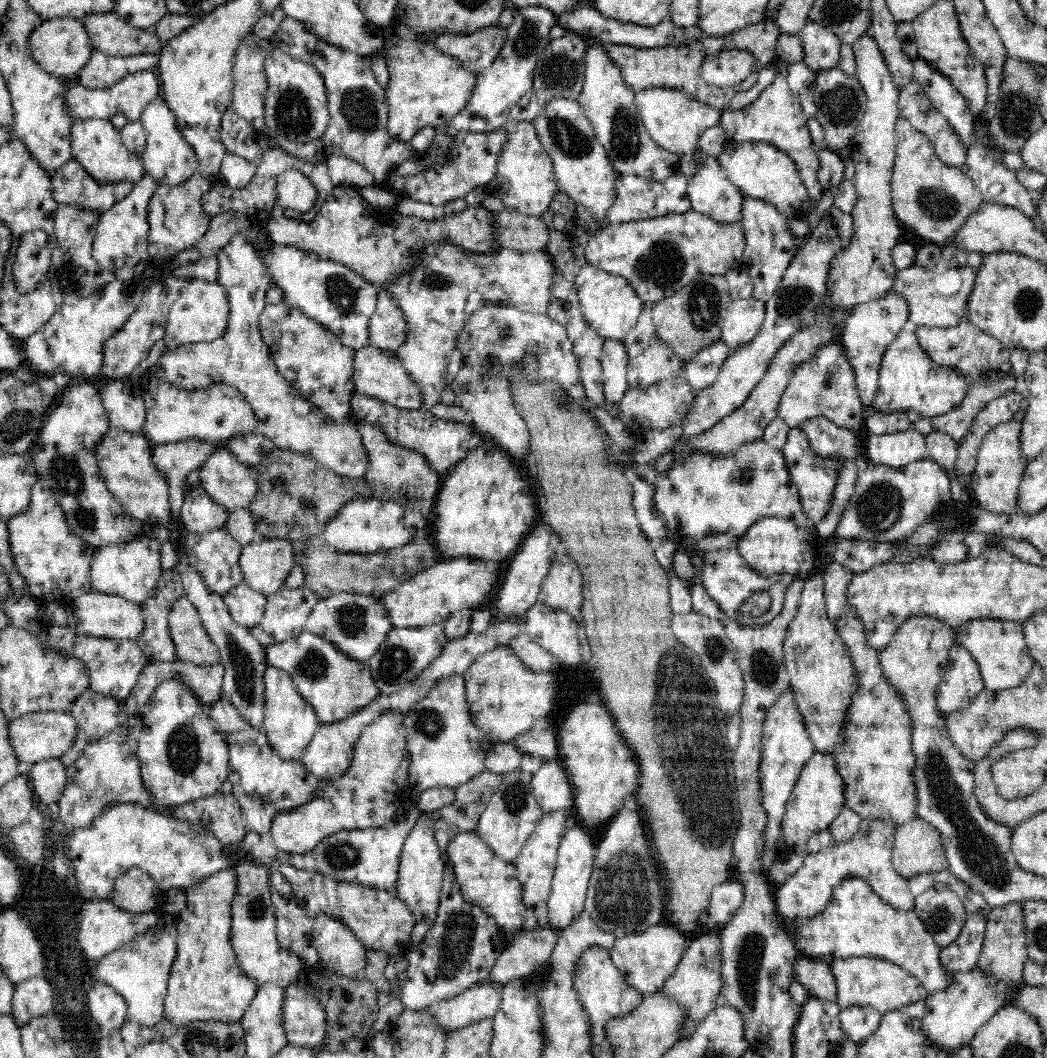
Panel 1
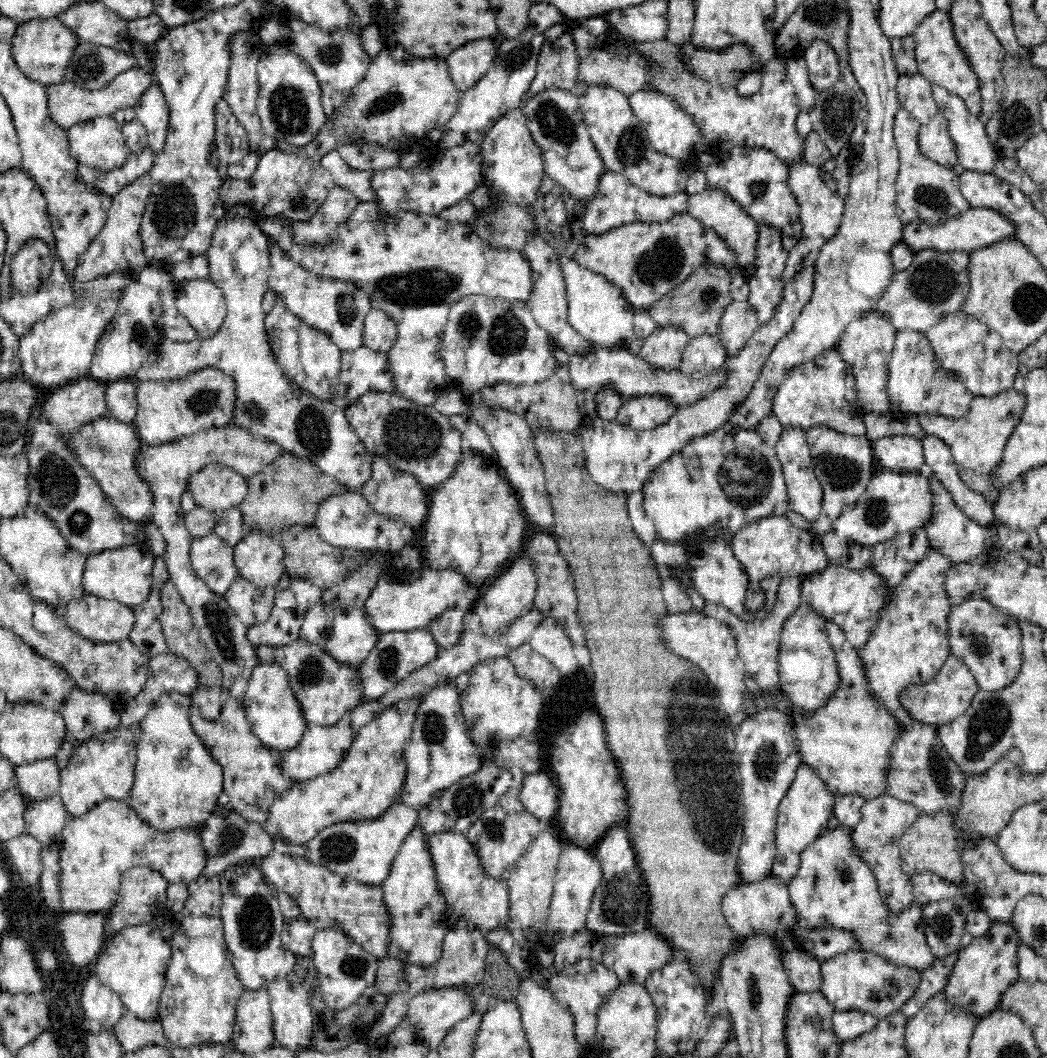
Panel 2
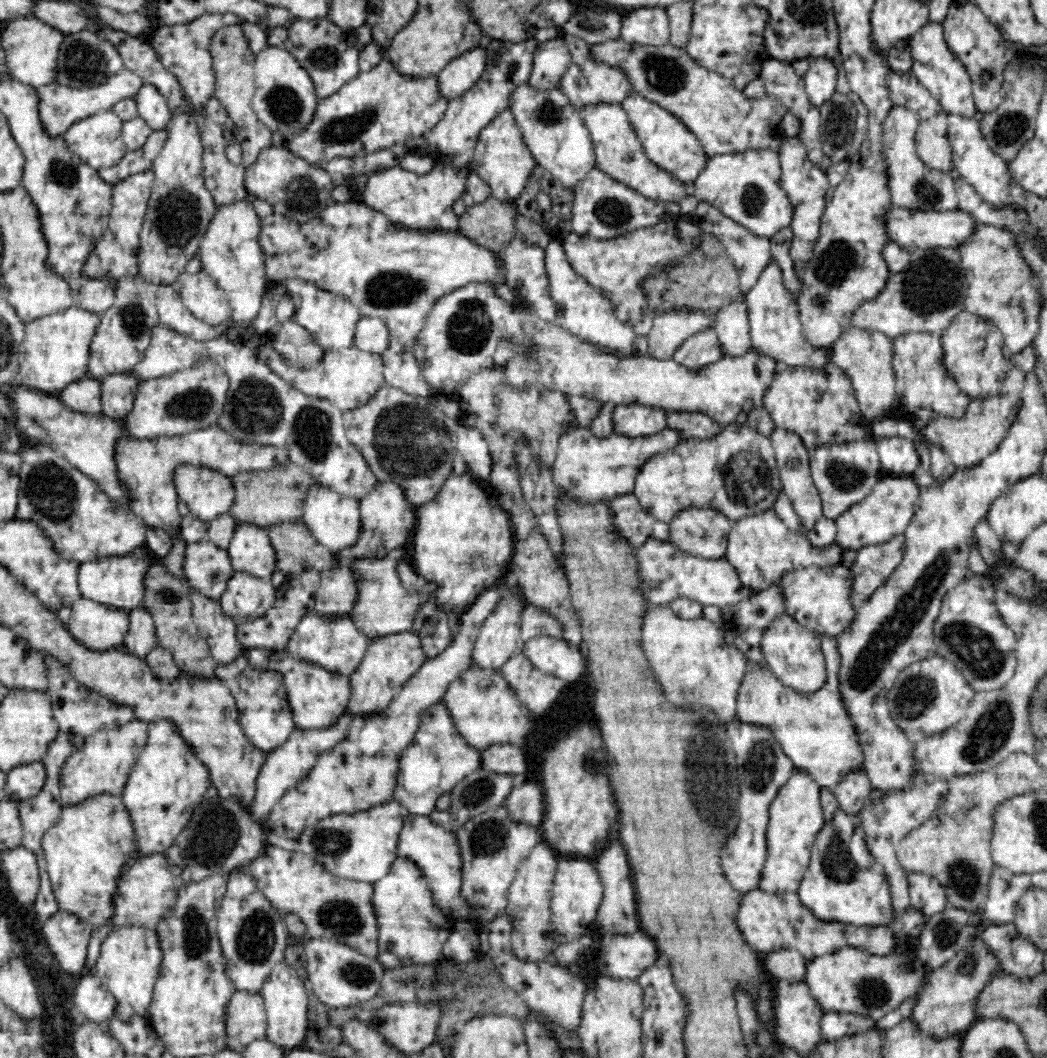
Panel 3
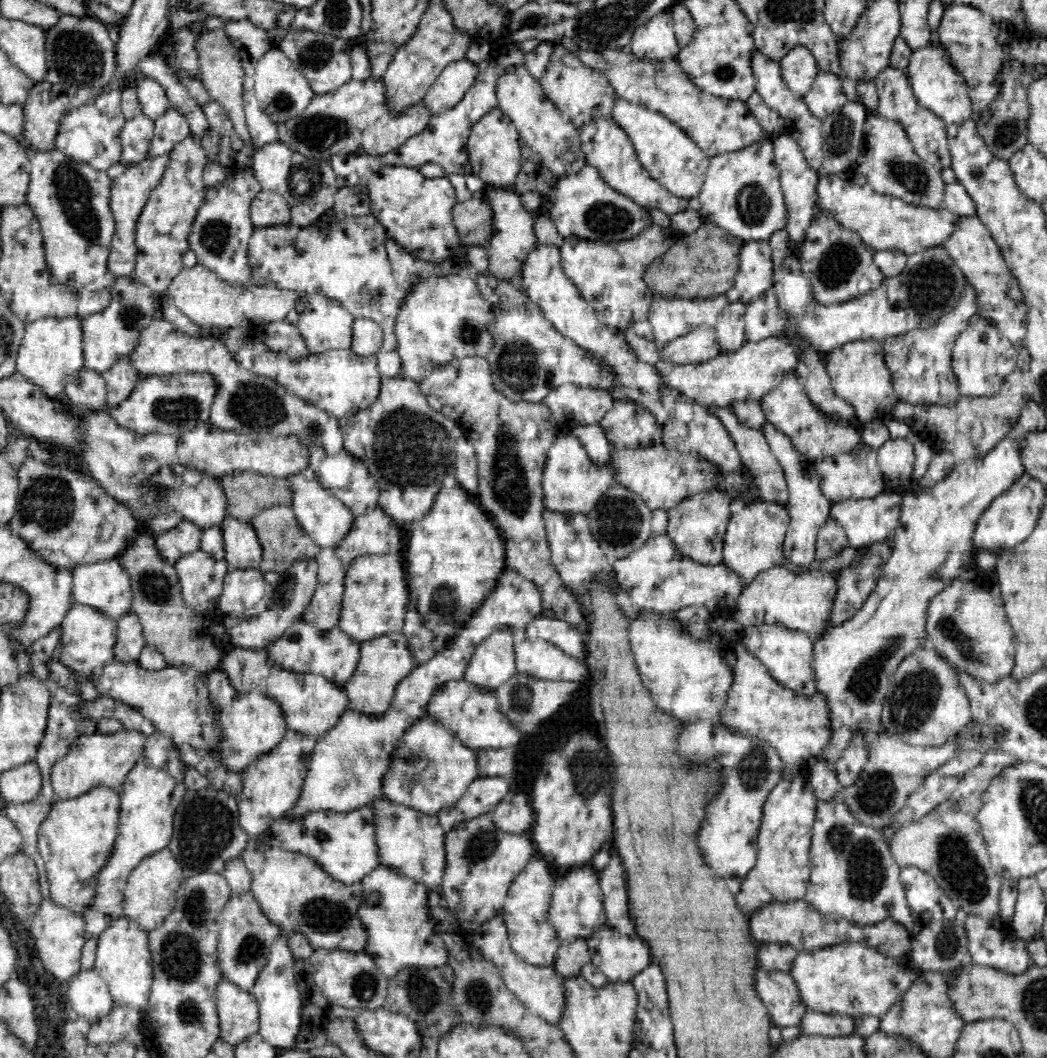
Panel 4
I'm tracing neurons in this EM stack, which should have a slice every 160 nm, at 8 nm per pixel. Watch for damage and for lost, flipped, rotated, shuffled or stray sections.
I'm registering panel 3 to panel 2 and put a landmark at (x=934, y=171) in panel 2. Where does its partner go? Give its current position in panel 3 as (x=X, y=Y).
(x=934, y=171)

